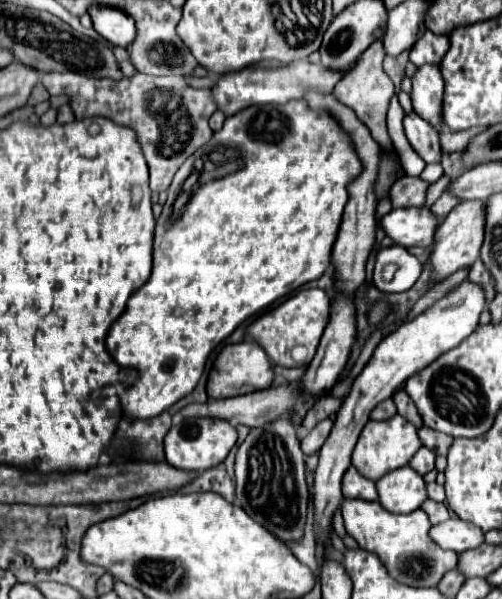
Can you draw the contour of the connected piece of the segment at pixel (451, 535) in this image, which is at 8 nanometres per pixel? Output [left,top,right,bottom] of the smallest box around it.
[429,518,483,554]

